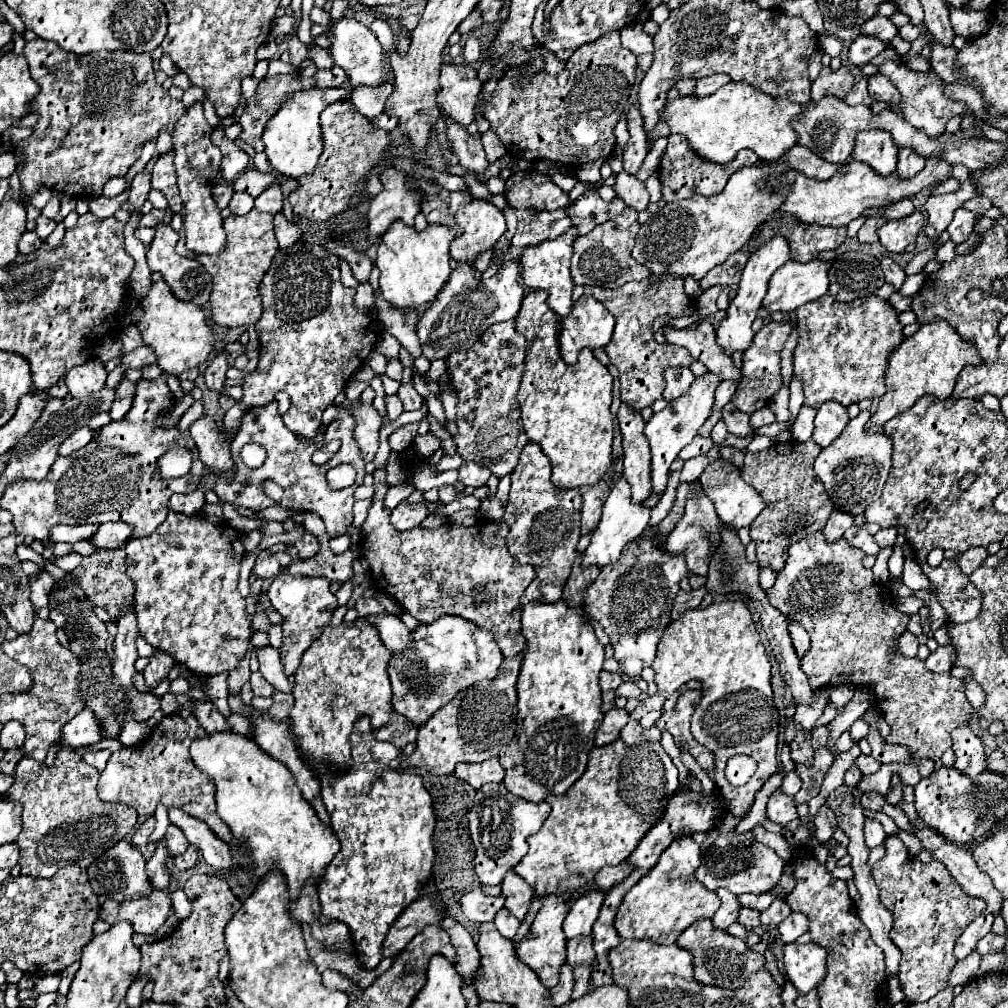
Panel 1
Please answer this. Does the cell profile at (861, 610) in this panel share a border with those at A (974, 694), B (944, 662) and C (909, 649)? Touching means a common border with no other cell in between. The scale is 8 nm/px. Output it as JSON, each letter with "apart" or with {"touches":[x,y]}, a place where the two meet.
{"A":{"touches":[967,697]},"B":{"touches":[934,671]},"C":{"touches":[897,639]}}

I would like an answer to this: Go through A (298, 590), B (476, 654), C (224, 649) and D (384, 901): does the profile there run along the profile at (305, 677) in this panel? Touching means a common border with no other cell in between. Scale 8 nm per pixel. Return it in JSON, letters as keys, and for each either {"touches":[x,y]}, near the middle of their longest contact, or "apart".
{"A":{"touches":[309,647]},"B":{"touches":[389,681]},"C":"apart","D":{"touches":[351,757]}}

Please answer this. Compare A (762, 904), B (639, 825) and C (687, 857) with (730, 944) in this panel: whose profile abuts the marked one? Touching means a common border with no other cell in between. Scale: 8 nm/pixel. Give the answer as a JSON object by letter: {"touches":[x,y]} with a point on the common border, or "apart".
{"A":"apart","B":"apart","C":{"touches":[690,926]}}

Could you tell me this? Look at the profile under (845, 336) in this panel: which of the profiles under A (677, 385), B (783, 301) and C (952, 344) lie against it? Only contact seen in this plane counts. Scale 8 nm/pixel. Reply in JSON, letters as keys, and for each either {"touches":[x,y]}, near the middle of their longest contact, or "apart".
{"A":"apart","B":{"touches":[809,301]},"C":{"touches":[887,365]}}

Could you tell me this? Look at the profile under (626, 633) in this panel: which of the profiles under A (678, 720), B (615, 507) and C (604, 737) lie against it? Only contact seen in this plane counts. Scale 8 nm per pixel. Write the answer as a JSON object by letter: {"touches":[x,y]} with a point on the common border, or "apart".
{"A":"apart","B":{"touches":[624,548]},"C":"apart"}

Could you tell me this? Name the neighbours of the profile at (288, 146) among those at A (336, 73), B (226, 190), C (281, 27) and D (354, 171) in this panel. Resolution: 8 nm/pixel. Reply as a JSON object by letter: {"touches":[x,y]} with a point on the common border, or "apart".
{"A":{"touches":[328,87]},"B":"apart","C":"apart","D":{"touches":[321,136]}}

